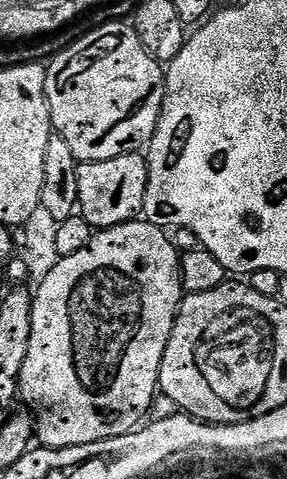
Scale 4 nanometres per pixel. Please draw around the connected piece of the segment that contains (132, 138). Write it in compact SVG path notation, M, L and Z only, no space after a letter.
M103 21L103 24L96 31L91 31L88 35L81 36L76 43L75 40L68 42L67 46L46 64L46 69L47 104L51 110L51 126L54 134L67 142L67 148L70 149L72 157L79 163L109 161L113 157L139 153L150 144L151 138L157 133L157 125L163 112L163 98L167 92L167 76L165 74L164 64L149 54L141 41L141 37L136 33L134 26L130 22Z

